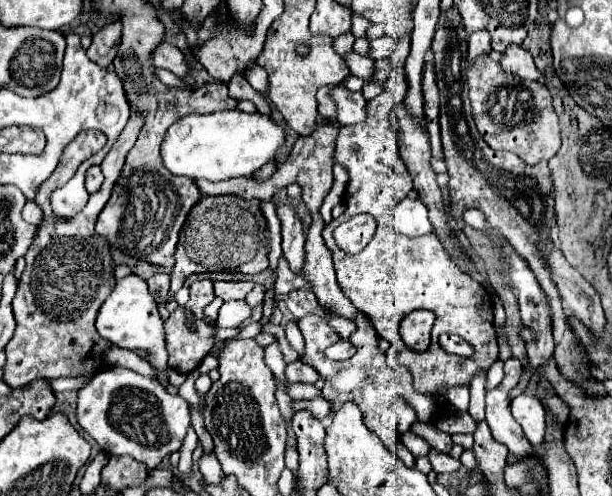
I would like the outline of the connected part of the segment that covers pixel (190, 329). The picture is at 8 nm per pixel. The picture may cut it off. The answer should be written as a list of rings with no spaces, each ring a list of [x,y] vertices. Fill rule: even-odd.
[[[203,279],[203,281],[193,281],[189,285],[189,301],[183,307],[177,307],[169,319],[165,321],[165,341],[167,341],[167,353],[169,353],[169,367],[179,371],[179,373],[191,373],[193,369],[199,367],[201,359],[211,351],[215,345],[213,325],[203,323],[203,309],[215,299],[213,295],[213,281]]]

